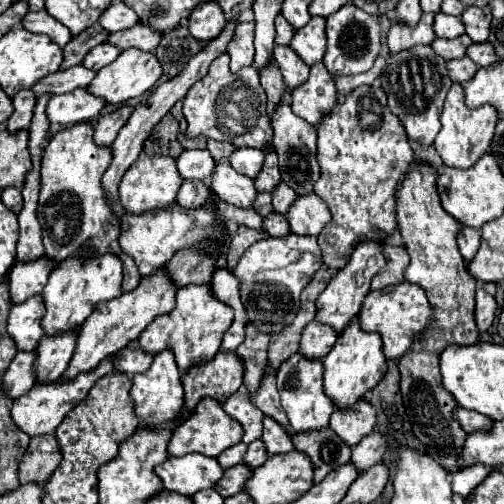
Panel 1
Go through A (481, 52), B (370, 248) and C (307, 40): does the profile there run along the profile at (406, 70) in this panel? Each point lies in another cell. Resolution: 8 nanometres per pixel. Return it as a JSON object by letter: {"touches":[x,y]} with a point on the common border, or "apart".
{"A":"apart","B":"apart","C":"apart"}

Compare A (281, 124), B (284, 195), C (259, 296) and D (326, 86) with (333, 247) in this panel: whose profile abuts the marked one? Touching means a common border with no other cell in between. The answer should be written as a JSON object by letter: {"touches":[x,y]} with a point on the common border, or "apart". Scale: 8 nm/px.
{"A":{"touches":[319,170]},"B":"apart","C":{"touches":[320,251]},"D":{"touches":[327,114]}}

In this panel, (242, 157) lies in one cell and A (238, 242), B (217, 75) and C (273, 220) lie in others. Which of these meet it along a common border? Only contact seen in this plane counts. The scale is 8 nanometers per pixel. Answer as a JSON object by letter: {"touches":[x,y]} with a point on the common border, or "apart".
{"A":"apart","B":{"touches":[250,147]},"C":"apart"}

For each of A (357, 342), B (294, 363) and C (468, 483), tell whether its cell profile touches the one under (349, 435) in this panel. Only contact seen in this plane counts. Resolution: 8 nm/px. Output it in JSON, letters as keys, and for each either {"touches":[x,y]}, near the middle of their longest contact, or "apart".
{"A":{"touches":[350,407]},"B":{"touches":[330,417]},"C":"apart"}

